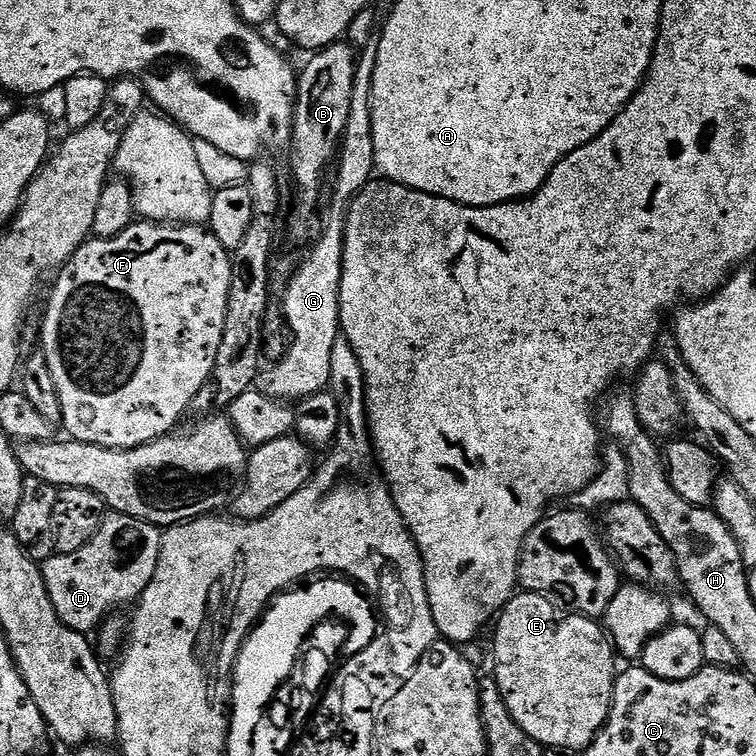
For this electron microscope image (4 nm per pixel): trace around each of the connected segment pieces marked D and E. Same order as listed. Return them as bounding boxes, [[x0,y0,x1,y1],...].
[[40,512,161,634],[492,590,618,753]]

